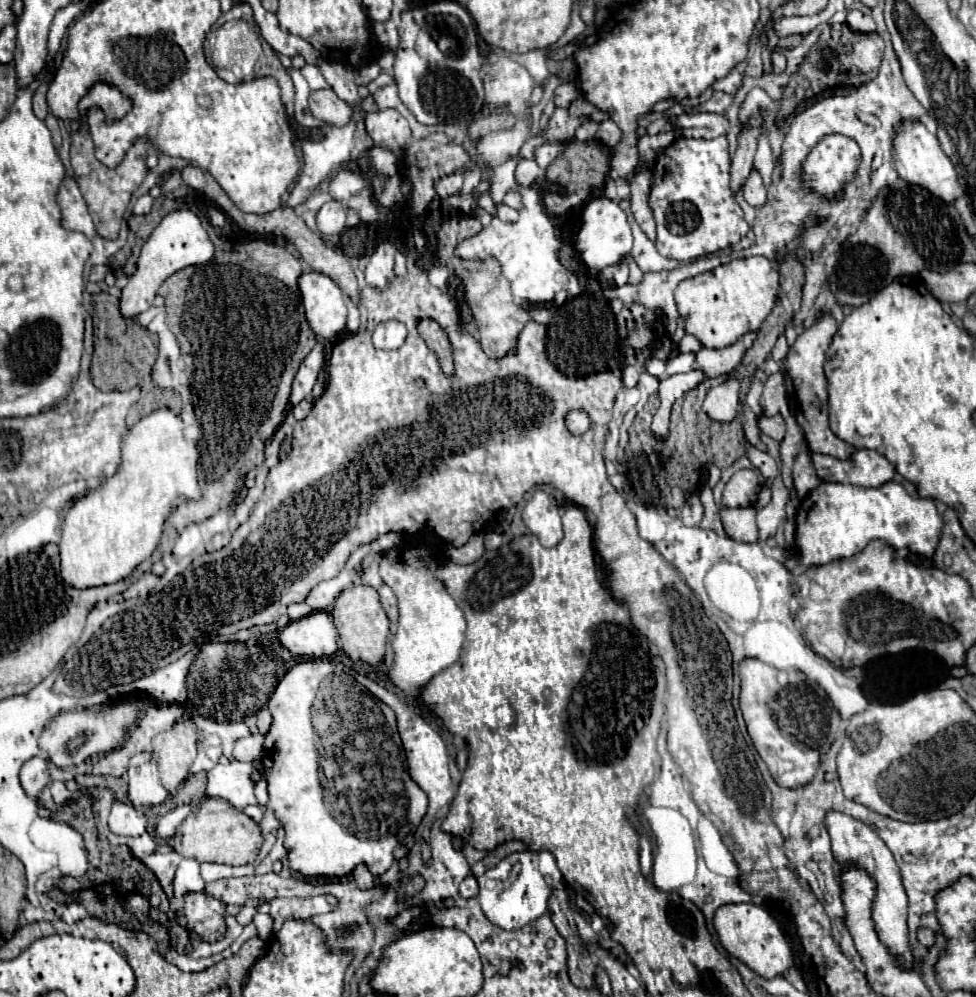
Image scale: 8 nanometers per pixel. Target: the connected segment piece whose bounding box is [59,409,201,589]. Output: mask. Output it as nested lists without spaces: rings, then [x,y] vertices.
[[[157,409],[151,415],[143,417],[123,439],[123,463],[117,473],[69,507],[63,523],[63,537],[59,541],[61,577],[67,585],[75,589],[89,589],[117,583],[129,577],[131,571],[139,563],[149,559],[155,551],[163,533],[163,523],[167,521],[171,511],[185,501],[201,499],[195,471],[199,451],[193,441],[187,441],[183,437],[183,427],[183,421],[169,409]]]

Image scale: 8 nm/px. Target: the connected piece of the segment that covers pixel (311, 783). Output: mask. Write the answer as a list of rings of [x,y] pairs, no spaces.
[[[325,659],[301,661],[291,667],[269,699],[267,707],[273,715],[273,723],[265,735],[265,747],[261,755],[269,783],[267,807],[275,811],[275,817],[285,827],[289,867],[301,875],[343,877],[349,875],[359,863],[365,863],[373,875],[385,873],[395,861],[393,849],[401,845],[407,835],[415,833],[427,811],[427,795],[409,777],[405,751],[401,745],[397,745],[401,739],[397,733],[395,713],[385,703],[373,699],[375,697],[363,685],[359,685],[351,675],[335,671],[335,665]]]

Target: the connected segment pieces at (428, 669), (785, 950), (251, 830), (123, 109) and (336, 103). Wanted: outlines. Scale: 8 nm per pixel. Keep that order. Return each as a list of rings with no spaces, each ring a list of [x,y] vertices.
[[[413,545],[413,547],[393,547],[389,551],[383,553],[381,557],[381,577],[383,581],[393,589],[393,593],[399,599],[399,623],[397,623],[397,631],[391,639],[391,647],[393,647],[393,669],[389,671],[389,677],[393,681],[393,685],[397,689],[401,689],[405,695],[409,695],[411,699],[415,699],[417,703],[421,703],[421,689],[443,669],[447,669],[449,665],[453,665],[459,655],[461,655],[461,645],[465,639],[465,617],[463,611],[457,607],[457,603],[451,599],[451,595],[445,591],[443,583],[437,581],[433,577],[433,571],[445,561],[445,557],[441,557],[439,553],[435,553],[431,547],[425,545]]]
[[[729,903],[721,905],[715,911],[713,927],[717,931],[719,943],[723,949],[737,957],[741,963],[745,963],[751,971],[755,971],[763,979],[773,979],[783,975],[793,965],[791,947],[779,929],[779,923],[759,905],[753,903]]]
[[[217,799],[215,805],[205,803],[195,813],[191,813],[179,827],[177,835],[173,839],[167,839],[165,843],[171,845],[179,855],[193,857],[197,861],[245,865],[245,863],[255,861],[255,857],[261,849],[263,837],[261,837],[259,825],[251,817],[247,817],[243,811],[235,809],[231,803]]]
[[[107,83],[93,85],[93,89],[83,97],[79,109],[85,115],[85,111],[89,107],[93,107],[93,105],[101,107],[109,121],[115,121],[115,119],[123,117],[131,109],[131,101],[127,97],[123,97],[115,87],[111,87]]]
[[[317,89],[309,95],[309,109],[317,119],[331,125],[345,125],[353,115],[353,109],[341,101],[333,89]]]

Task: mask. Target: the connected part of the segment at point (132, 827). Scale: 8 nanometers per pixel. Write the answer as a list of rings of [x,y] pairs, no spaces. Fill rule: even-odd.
[[[115,801],[109,813],[109,829],[117,835],[137,837],[147,831],[147,817],[143,811],[137,811],[131,803]]]

